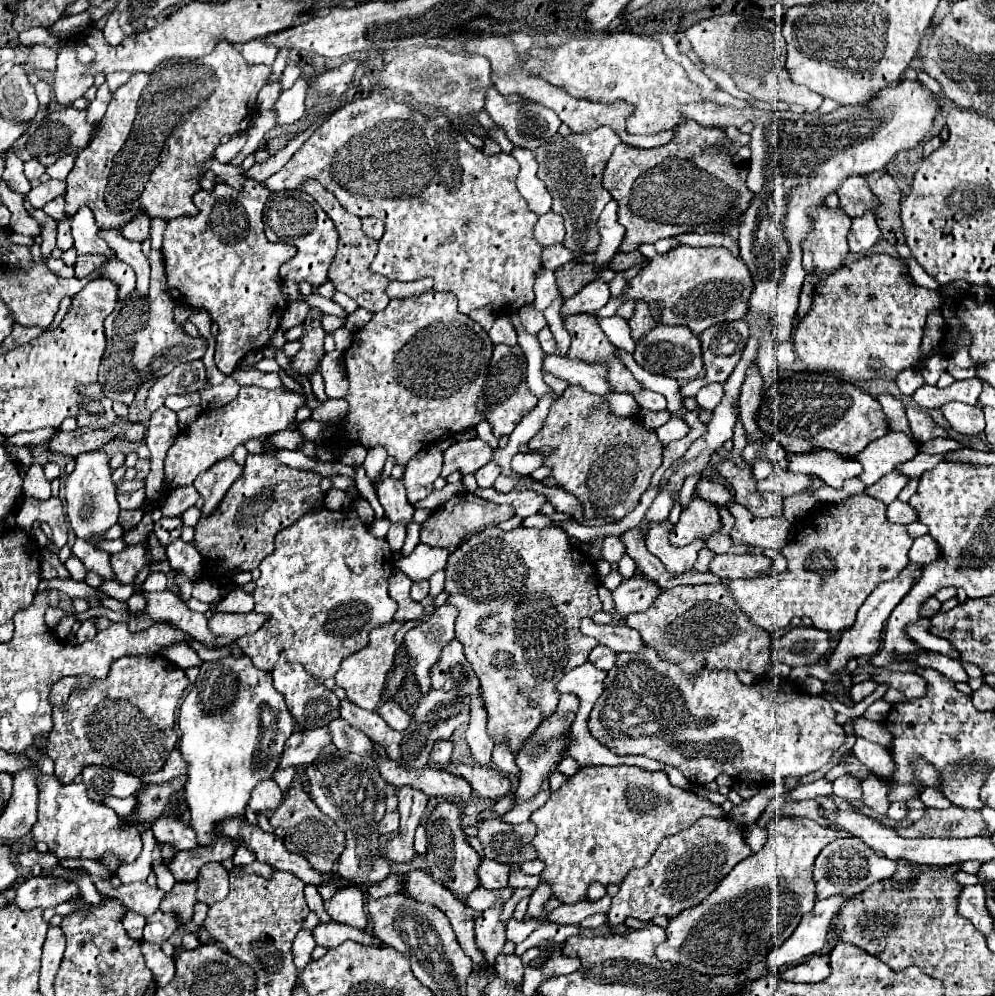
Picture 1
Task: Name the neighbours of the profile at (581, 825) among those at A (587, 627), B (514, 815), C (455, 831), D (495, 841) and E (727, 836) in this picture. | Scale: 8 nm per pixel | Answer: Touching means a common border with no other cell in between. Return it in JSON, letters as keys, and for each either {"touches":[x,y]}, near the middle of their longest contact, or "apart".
{"A":"apart","B":{"touches":[540,806]},"C":"apart","D":{"touches":[533,838]},"E":{"touches":[663,839]}}

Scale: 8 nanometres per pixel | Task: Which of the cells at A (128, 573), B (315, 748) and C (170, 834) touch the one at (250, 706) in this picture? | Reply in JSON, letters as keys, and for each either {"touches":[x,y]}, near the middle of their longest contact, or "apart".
{"A":"apart","B":{"touches":[284,747]},"C":{"touches":[195,833]}}

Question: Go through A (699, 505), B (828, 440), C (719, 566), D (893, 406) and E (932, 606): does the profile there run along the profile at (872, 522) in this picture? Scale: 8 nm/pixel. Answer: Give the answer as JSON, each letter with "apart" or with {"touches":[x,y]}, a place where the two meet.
{"A":"apart","B":"apart","C":{"touches":[745,578]},"D":"apart","E":"apart"}

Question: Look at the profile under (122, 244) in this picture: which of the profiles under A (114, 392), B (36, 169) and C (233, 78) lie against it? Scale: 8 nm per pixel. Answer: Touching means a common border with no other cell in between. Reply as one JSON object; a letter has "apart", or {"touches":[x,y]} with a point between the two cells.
{"A":{"touches":[149,281]},"B":"apart","C":{"touches":[110,229]}}

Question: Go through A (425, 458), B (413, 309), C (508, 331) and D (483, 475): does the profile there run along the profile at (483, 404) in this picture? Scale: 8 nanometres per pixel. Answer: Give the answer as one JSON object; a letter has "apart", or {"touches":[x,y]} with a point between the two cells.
{"A":"apart","B":{"touches":[483,384]},"C":{"touches":[505,344]},"D":"apart"}

